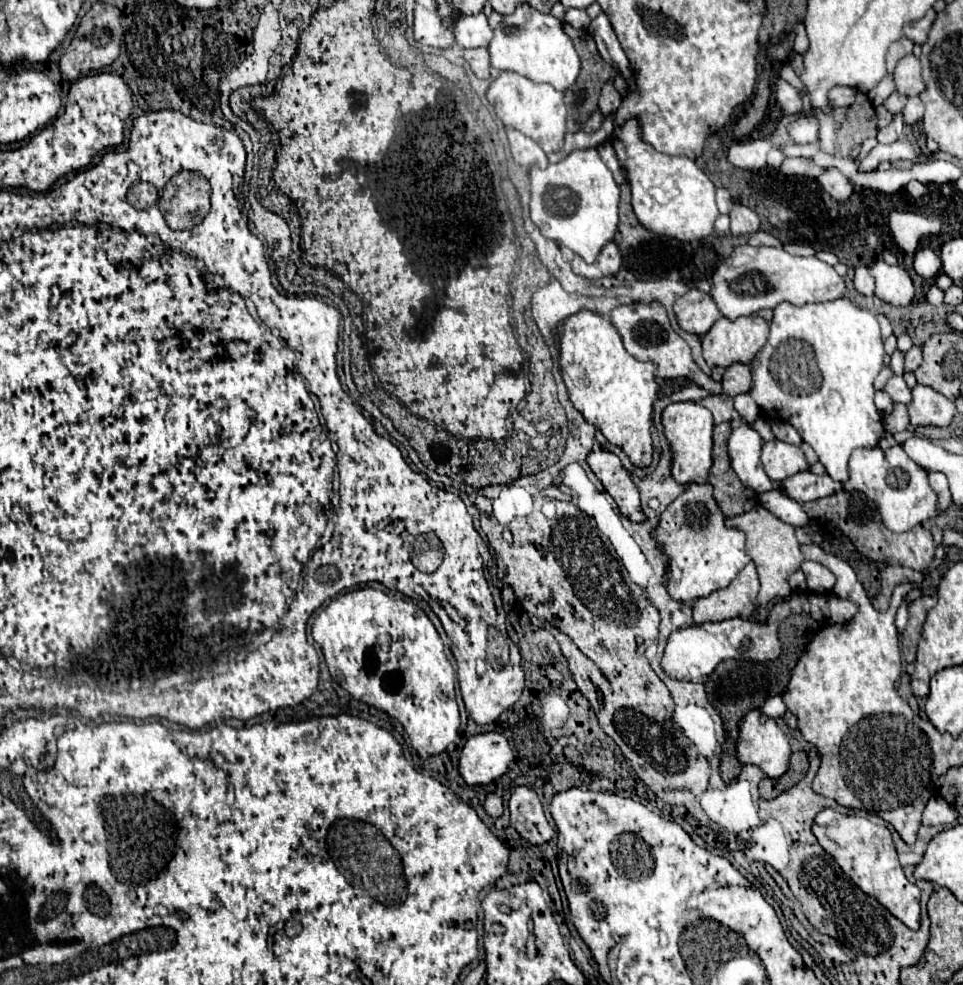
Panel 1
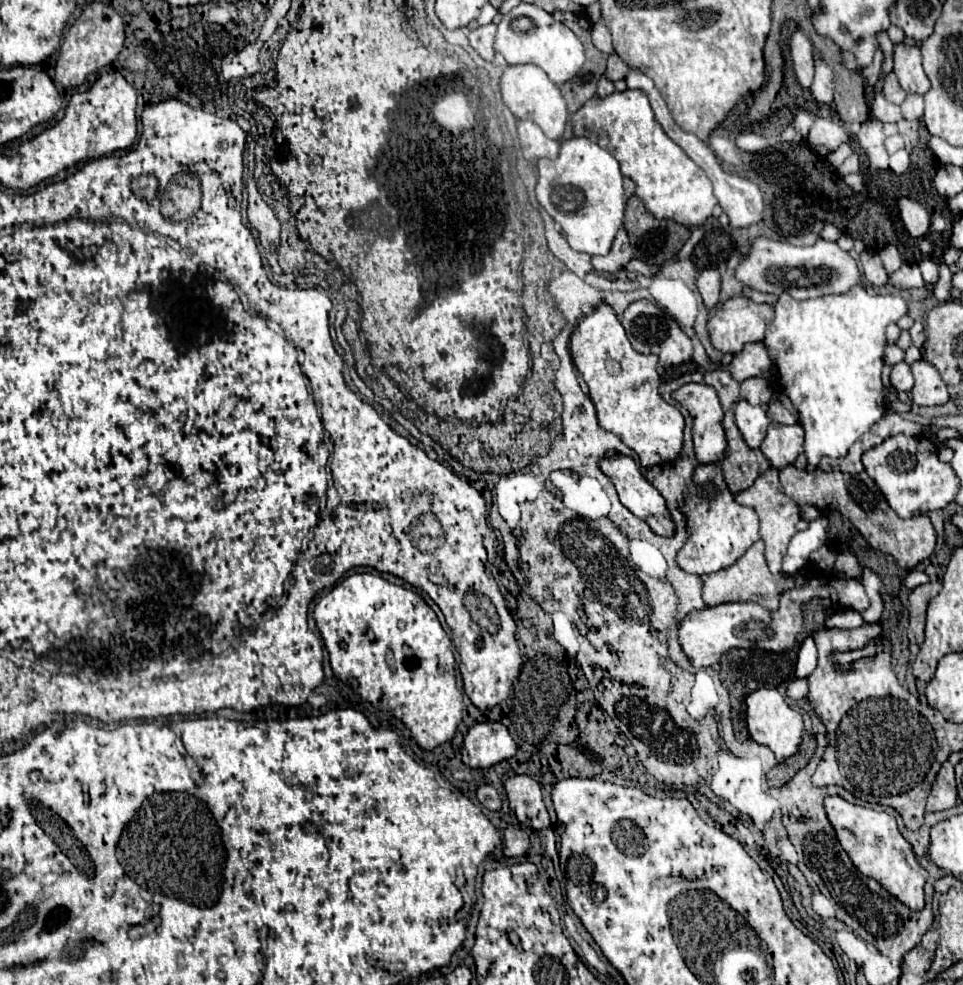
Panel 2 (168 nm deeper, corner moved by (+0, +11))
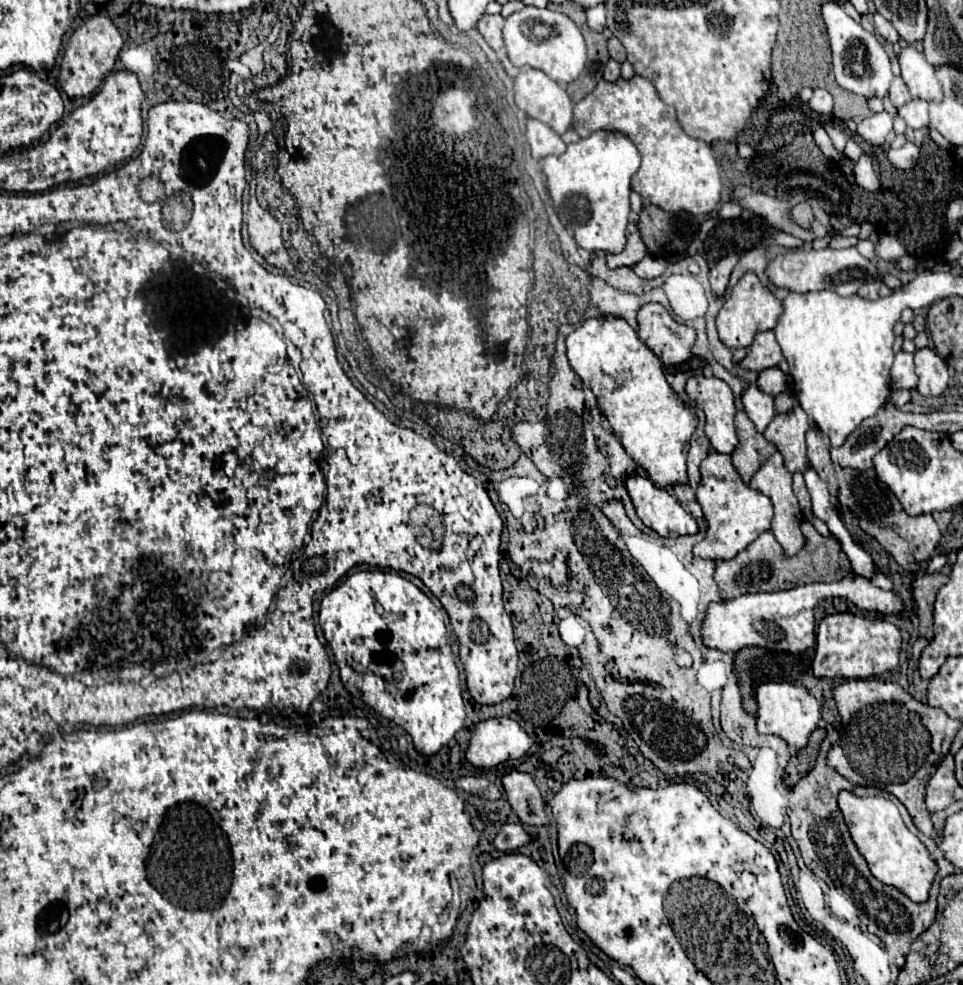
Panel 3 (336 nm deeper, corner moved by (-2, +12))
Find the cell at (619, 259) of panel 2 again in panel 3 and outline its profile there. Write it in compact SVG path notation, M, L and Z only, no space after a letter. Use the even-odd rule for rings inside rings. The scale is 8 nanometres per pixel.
M629 223L629 227L627 227L627 245L621 253L615 253L615 255L607 253L607 267L611 267L611 269L633 267L645 255L647 255L647 249L645 249L645 243L639 237L639 231L637 231L635 223Z

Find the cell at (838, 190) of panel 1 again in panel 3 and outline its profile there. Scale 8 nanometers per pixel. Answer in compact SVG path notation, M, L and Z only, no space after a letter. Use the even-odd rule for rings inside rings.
M867 155L859 157L857 167L853 169L853 175L855 175L855 183L861 189L867 189L867 191L877 191L879 189L879 177L875 175L875 171L873 171L871 161L869 161Z

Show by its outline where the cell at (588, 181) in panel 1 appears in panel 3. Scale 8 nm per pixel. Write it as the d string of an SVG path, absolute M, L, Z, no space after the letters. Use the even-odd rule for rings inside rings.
M595 131L593 135L579 139L577 143L567 145L563 155L549 155L543 161L543 173L547 177L547 189L553 201L553 209L559 215L561 223L573 231L573 237L579 247L587 251L605 251L617 253L625 247L625 229L629 223L629 191L631 177L639 169L641 157L635 145L621 133L613 131Z

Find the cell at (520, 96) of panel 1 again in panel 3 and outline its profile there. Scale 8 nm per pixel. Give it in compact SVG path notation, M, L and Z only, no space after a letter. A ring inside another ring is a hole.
M525 67L515 77L515 103L529 117L543 121L557 135L571 127L573 103L565 89L543 71Z

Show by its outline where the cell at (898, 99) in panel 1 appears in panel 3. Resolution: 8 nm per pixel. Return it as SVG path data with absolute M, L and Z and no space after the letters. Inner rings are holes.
M897 75L895 79L893 79L893 83L891 83L891 89L889 89L889 99L891 99L891 103L899 109L899 107L903 107L909 99L911 99L911 95L909 95L909 91L907 91L907 87L905 87L905 83L903 83L903 79Z

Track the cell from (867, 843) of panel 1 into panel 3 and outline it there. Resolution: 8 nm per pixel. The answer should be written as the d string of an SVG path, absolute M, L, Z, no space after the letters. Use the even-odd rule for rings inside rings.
M841 791L837 803L849 827L851 839L857 845L859 853L865 857L871 873L881 883L899 889L911 901L927 901L929 887L937 873L937 865L933 859L929 859L925 845L905 827L897 805L883 797L855 797L849 791Z

